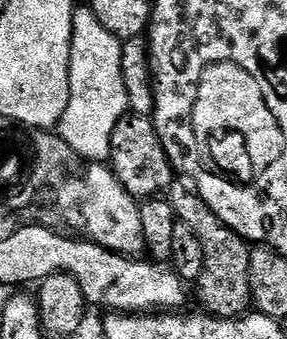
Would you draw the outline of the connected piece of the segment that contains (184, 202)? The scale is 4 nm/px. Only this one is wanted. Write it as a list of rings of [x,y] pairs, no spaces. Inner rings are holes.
[[[174,175],[173,184],[167,193],[167,199],[175,210],[178,221],[191,226],[193,233],[203,245],[203,274],[195,281],[197,296],[206,313],[223,320],[240,318],[250,311],[253,295],[251,294],[251,274],[249,273],[250,245],[235,230],[231,230],[203,202],[199,194],[199,182],[190,176]]]

